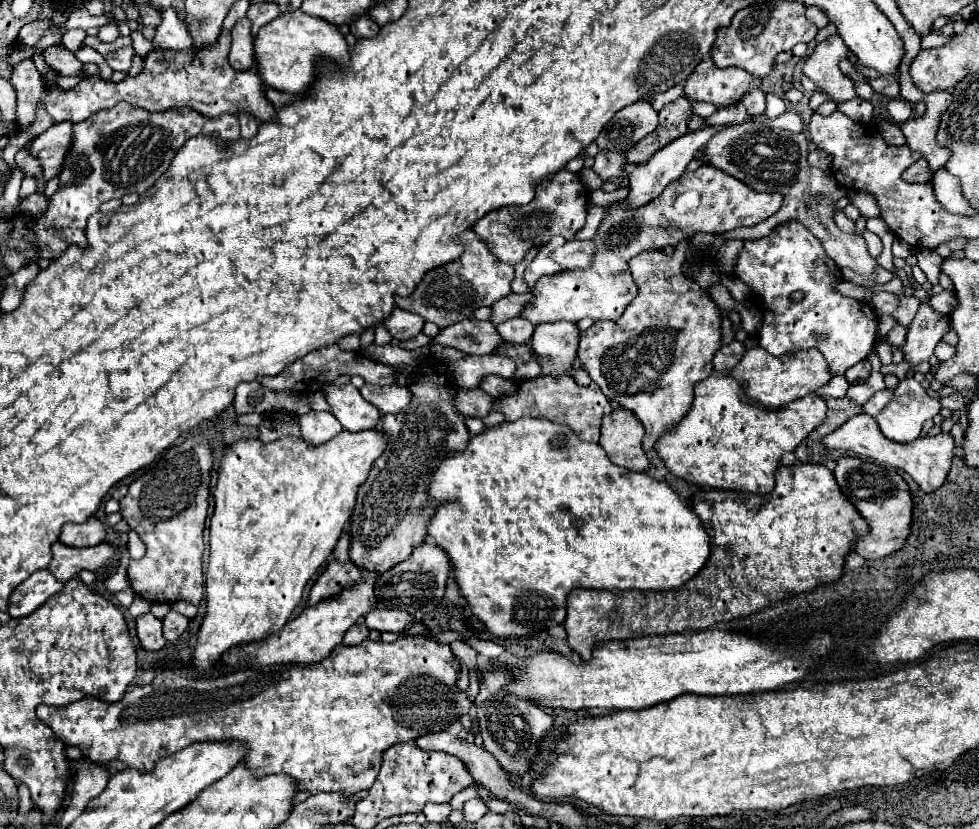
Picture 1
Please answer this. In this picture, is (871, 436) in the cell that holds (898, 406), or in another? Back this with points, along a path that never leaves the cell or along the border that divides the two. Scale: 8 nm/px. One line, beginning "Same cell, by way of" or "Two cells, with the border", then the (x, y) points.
Two cells, with the border (875, 417), (882, 434), (890, 440), (899, 443), (910, 443), (920, 437)

